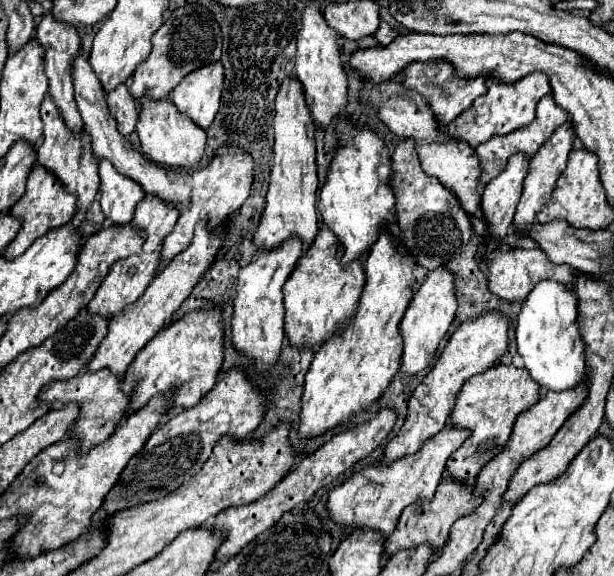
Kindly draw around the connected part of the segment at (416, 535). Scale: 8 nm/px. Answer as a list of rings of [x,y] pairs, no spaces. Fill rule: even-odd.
[[[444,479],[438,485],[432,501],[426,507],[406,507],[406,509],[408,511],[402,513],[400,523],[394,529],[394,533],[384,541],[386,557],[392,557],[394,553],[398,553],[402,549],[414,549],[420,543],[428,543],[438,553],[444,547],[444,543],[448,541],[450,527],[458,519],[462,519],[462,517],[466,517],[478,509],[478,499],[474,499],[474,485],[458,487],[458,483],[450,483],[450,479]]]

